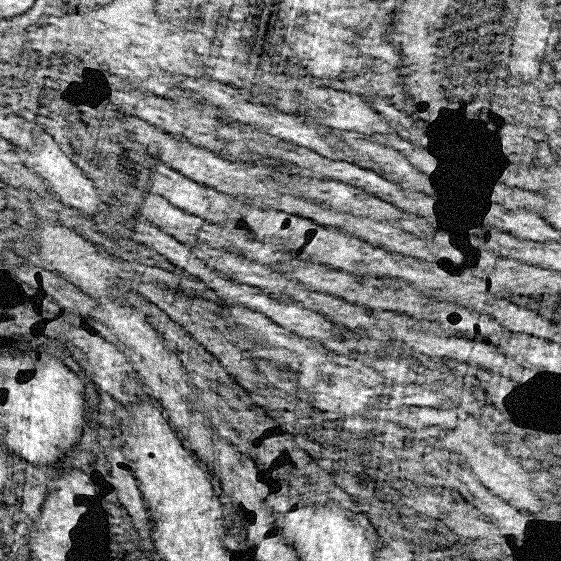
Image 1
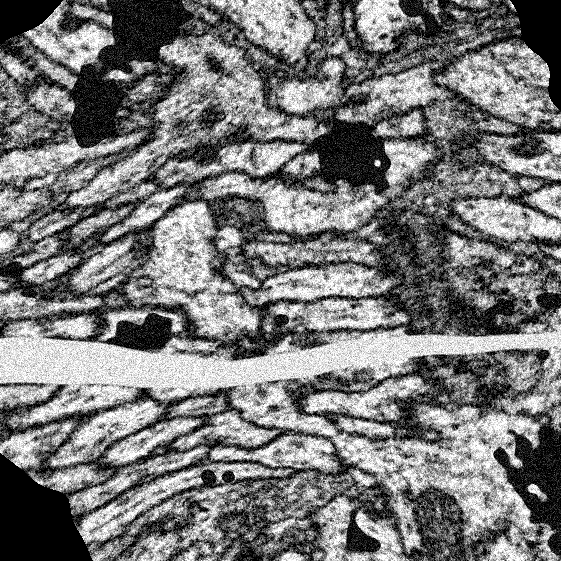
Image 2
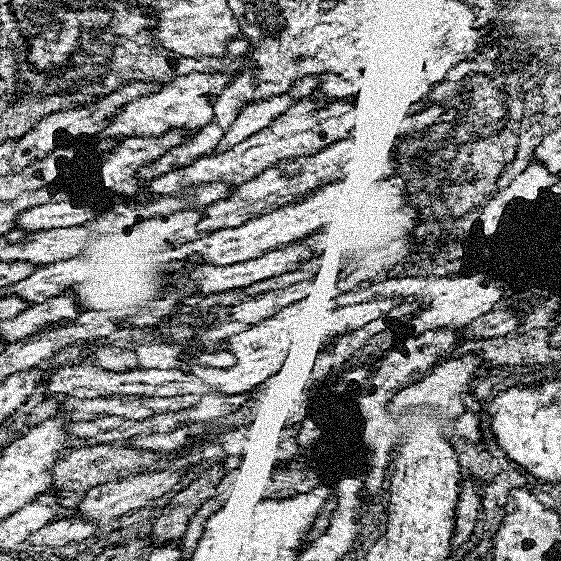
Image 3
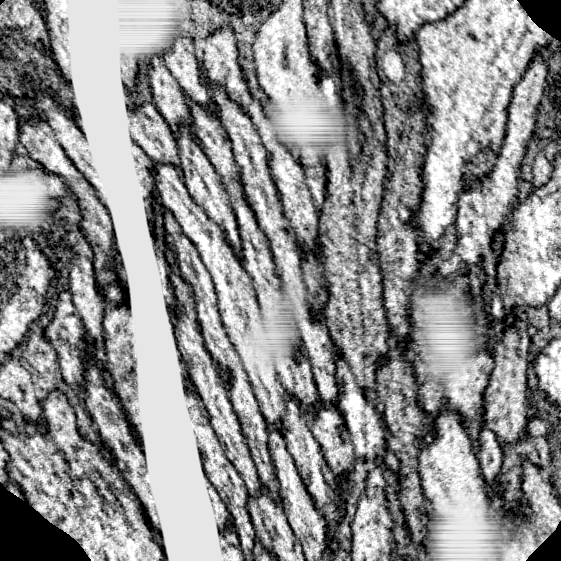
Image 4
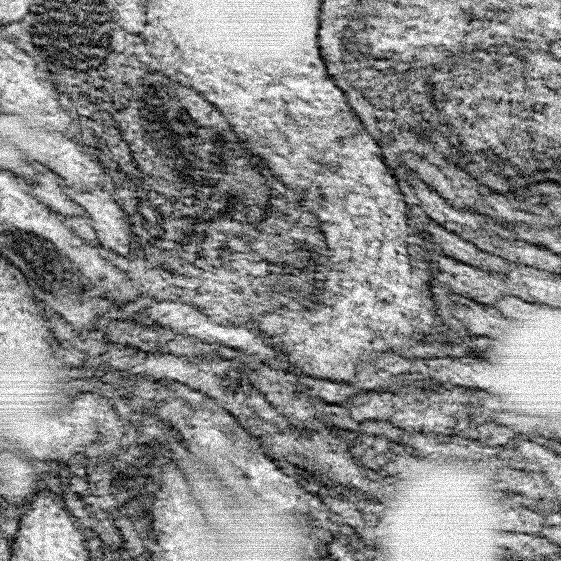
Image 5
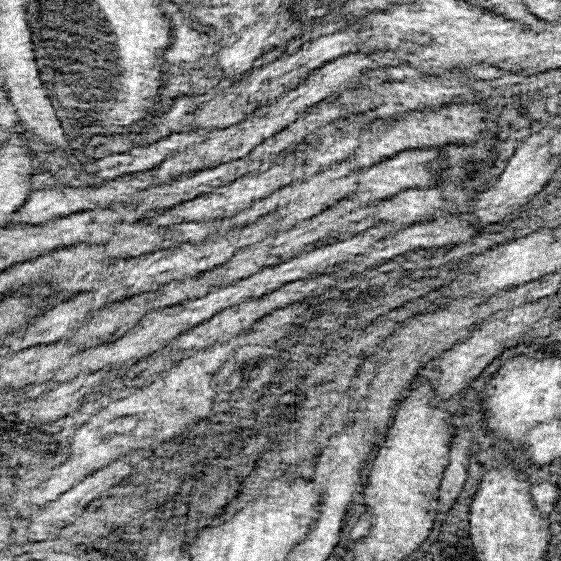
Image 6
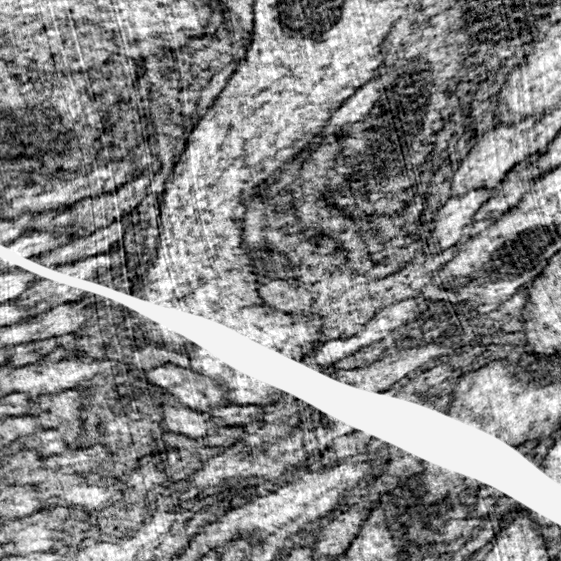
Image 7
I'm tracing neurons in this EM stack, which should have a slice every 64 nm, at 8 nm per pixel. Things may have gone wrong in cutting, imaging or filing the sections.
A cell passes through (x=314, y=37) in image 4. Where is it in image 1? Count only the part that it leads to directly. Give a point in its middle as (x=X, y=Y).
(x=514, y=524)

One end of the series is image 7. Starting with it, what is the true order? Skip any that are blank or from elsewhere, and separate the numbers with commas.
7, 5, 2, 3, 1, 6, 4

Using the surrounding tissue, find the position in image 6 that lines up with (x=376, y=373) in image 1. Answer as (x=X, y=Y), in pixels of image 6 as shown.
(x=171, y=374)

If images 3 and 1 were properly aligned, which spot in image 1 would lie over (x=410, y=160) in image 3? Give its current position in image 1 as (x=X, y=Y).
(x=163, y=155)

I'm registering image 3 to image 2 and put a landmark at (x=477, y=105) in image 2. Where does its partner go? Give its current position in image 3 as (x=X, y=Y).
(x=554, y=310)

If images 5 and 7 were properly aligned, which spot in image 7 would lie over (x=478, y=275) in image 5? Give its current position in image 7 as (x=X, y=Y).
(x=84, y=266)

